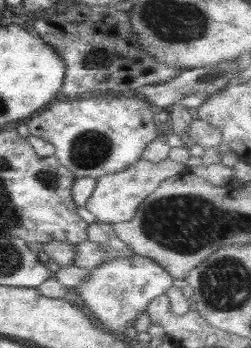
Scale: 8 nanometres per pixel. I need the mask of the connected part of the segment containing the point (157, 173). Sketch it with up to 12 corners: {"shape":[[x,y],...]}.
{"shape":[[140,158],[99,177],[83,207],[127,222],[162,180],[186,170]]}

